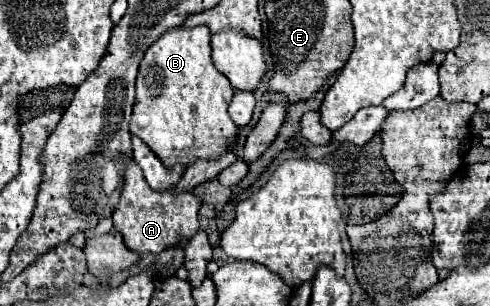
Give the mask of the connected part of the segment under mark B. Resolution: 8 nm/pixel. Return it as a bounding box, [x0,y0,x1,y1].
[131,25,239,167]

